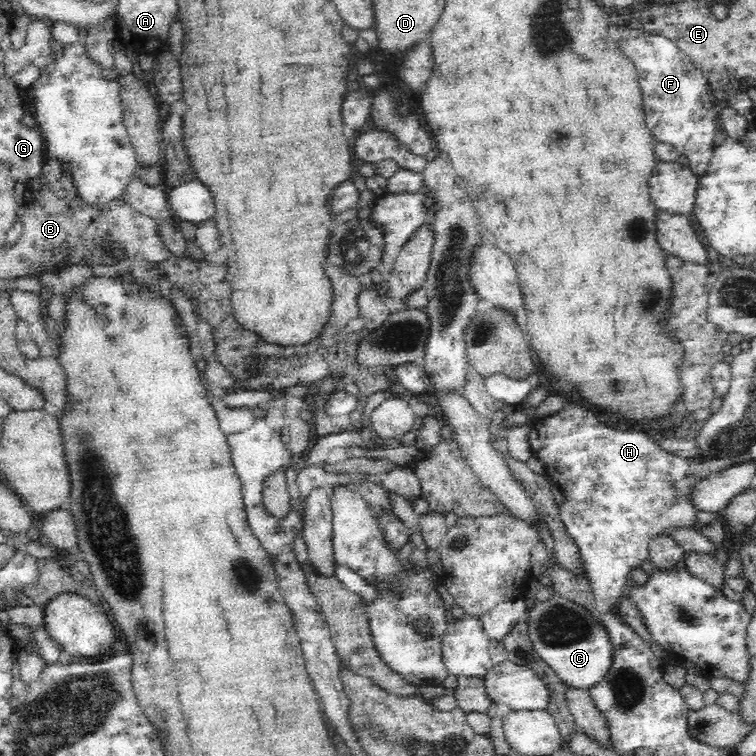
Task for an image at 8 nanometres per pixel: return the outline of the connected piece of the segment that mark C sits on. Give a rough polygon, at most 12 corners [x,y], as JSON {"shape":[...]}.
{"shape":[[558,594],[529,603],[534,650],[563,683],[606,678],[600,616]]}

